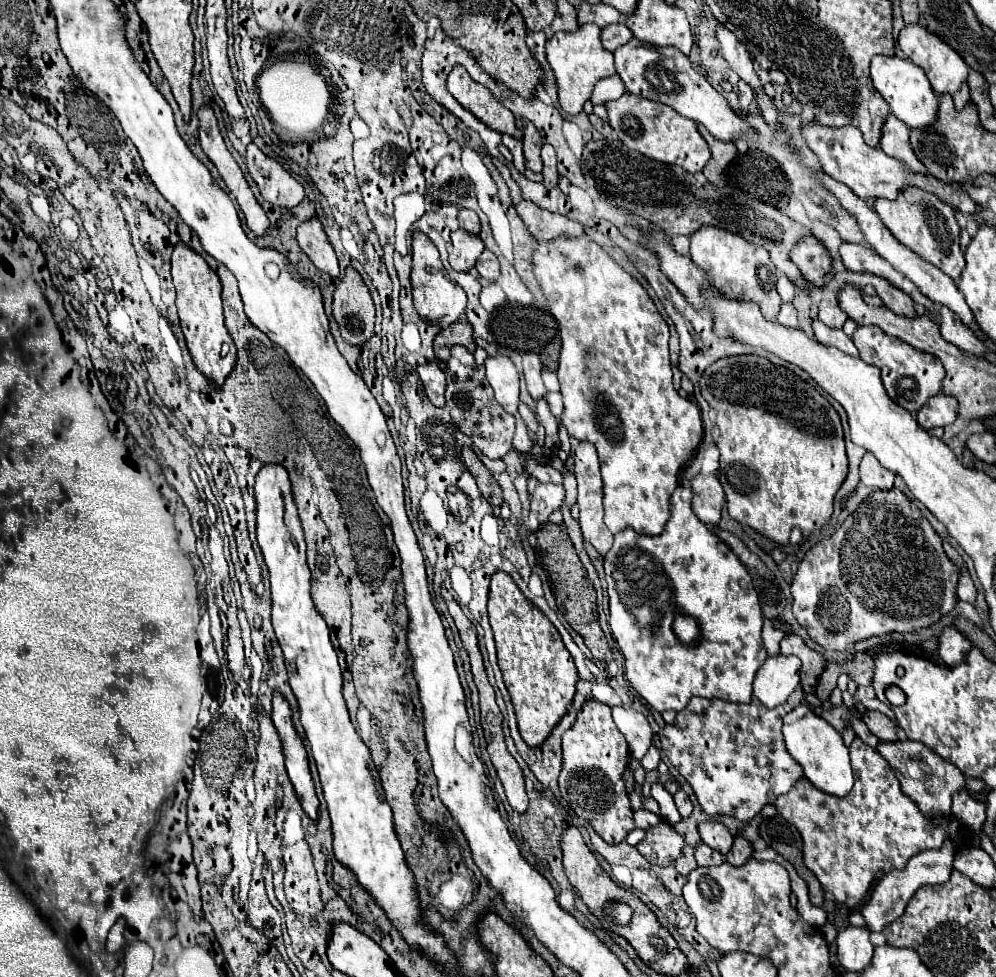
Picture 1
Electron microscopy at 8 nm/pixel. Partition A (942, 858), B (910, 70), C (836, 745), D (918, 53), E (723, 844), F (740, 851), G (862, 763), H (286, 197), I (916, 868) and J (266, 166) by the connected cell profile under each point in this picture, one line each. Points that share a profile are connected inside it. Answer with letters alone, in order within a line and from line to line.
A I
B
C
D
E
F
G
H J

